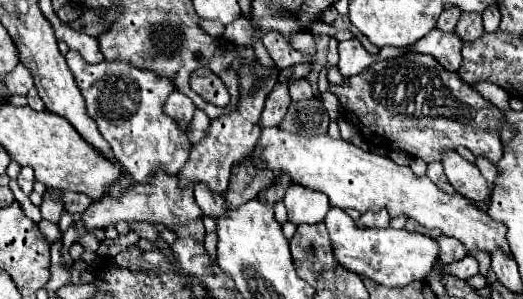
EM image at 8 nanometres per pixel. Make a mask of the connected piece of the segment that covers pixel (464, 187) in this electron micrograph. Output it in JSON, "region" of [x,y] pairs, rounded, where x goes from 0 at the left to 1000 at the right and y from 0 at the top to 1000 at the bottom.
{"region":[[[847,502],[843,548],[851,562],[851,589],[859,595],[862,622],[878,649],[885,649],[908,676],[931,662],[931,649],[935,649],[931,602],[920,589],[920,575],[908,548],[881,528],[870,502]]]}

